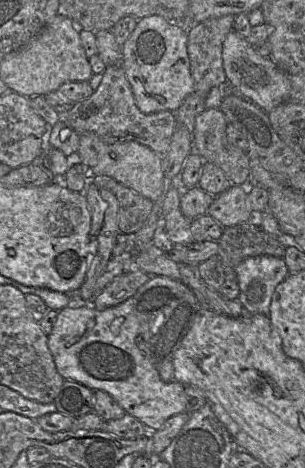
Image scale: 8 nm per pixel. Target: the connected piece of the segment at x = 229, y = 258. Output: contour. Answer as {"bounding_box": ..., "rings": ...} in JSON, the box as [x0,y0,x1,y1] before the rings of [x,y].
{"bounding_box":[197,222,287,300],"rings":[[[246,222],[232,227],[225,227],[218,240],[218,252],[197,267],[202,280],[213,290],[220,293],[228,300],[236,300],[239,295],[239,285],[236,275],[236,267],[244,260],[256,256],[274,256],[283,258],[287,245],[277,240],[263,230],[259,225]]]}

